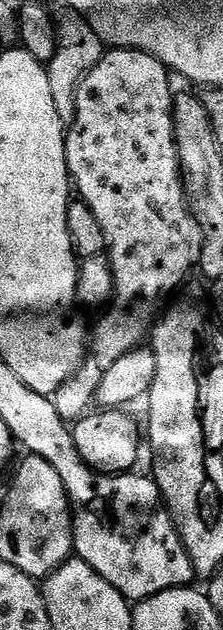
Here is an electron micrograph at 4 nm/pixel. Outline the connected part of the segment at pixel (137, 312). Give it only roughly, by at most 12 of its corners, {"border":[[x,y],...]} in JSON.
{"border":[[103,54],[67,171],[115,293],[57,388],[69,425],[148,338],[203,238],[166,65]]}

